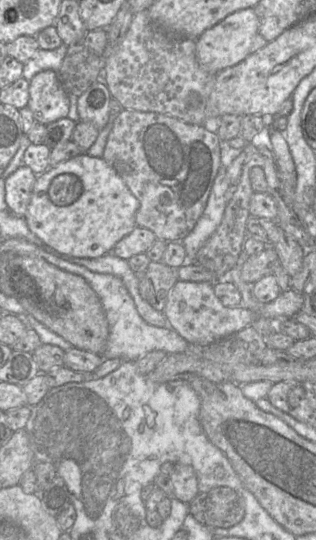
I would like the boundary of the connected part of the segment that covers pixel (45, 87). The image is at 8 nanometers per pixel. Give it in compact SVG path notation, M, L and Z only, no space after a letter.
M44 70L33 76L29 82L27 107L35 120L44 125L68 117L69 94L63 88L57 72Z

